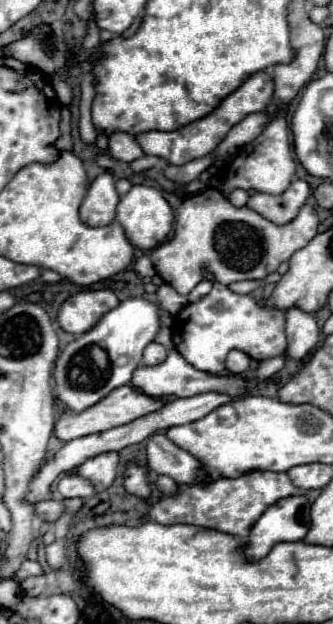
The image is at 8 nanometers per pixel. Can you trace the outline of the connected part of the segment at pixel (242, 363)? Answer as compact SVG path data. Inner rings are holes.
M233 350L233 352L229 352L229 356L227 356L225 368L227 368L227 372L231 372L231 374L241 374L241 372L249 370L249 364L251 364L251 358L249 358L247 354L243 354L243 352L239 352L239 350Z

